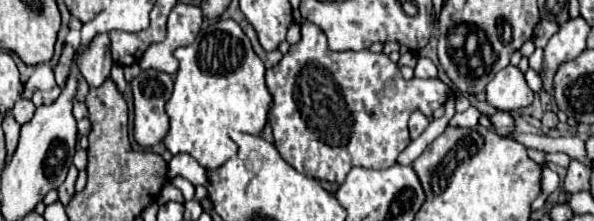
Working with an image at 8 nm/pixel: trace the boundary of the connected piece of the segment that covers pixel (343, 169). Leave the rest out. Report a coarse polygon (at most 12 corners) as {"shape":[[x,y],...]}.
{"shape":[[319,27],[267,69],[281,157],[343,183],[387,169],[447,101]]}

